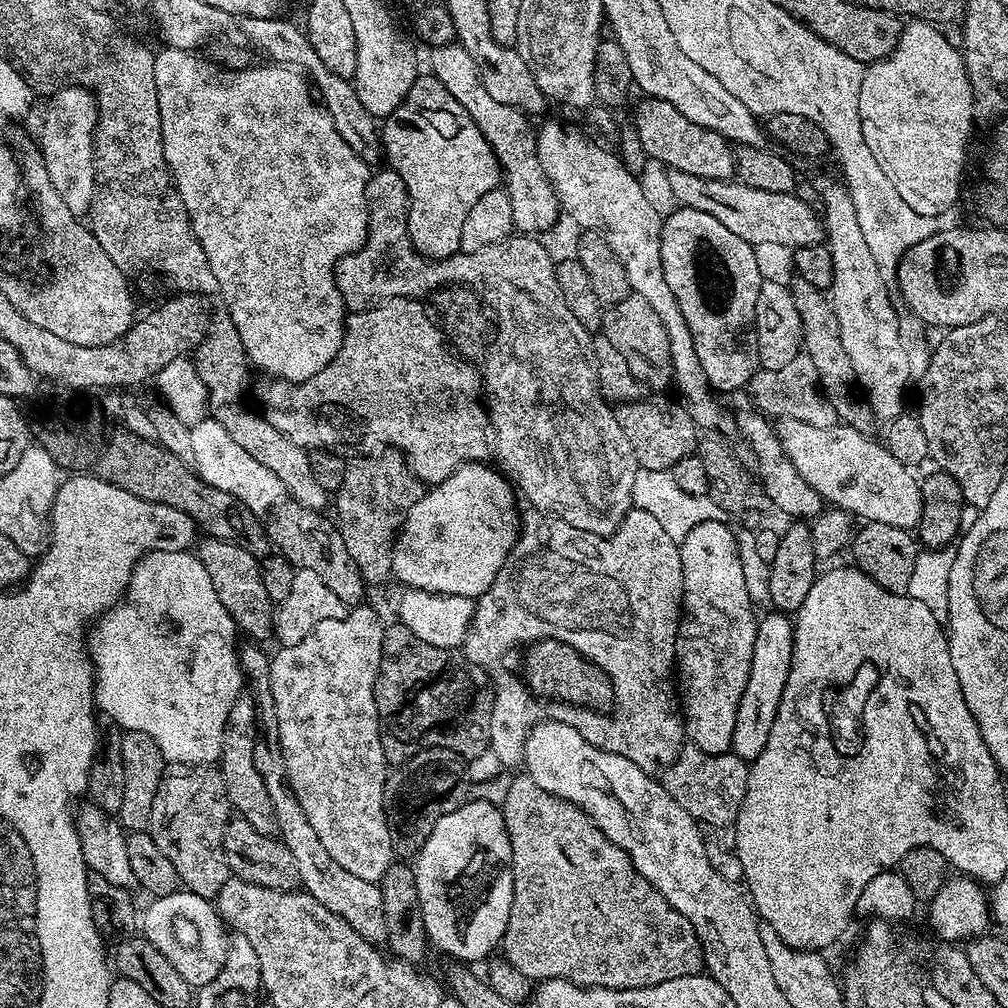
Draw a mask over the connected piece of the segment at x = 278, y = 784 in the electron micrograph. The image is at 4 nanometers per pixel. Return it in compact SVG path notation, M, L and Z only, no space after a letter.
M248 642L239 649L240 670L244 673L247 683L252 684L251 695L256 701L258 724L262 729L262 742L257 743L254 750L254 766L258 766L258 774L262 774L262 782L270 794L270 802L274 802L274 814L278 822L278 838L294 854L294 866L298 866L300 884L307 895L314 897L326 910L330 910L342 922L350 925L362 938L371 944L380 946L386 941L386 917L382 914L382 894L379 883L358 878L358 874L350 874L350 870L342 870L326 846L318 842L318 834L314 834L314 826L310 826L310 818L306 818L306 810L298 802L288 784L286 762L282 758L282 750L278 742L278 722L276 707L270 686L270 656L264 653L263 647Z

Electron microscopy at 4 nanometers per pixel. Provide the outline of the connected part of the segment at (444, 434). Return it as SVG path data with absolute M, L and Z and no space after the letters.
M393 298L377 307L367 308L364 312L351 313L344 325L344 341L338 350L338 354L329 364L322 366L322 370L318 370L318 374L314 374L314 378L306 378L297 384L289 380L275 378L268 378L263 381L265 384L260 388L260 405L258 405L258 408L264 419L270 422L270 426L274 426L274 430L278 430L286 438L290 438L290 442L294 442L298 447L305 450L324 448L327 452L343 453L344 448L356 448L359 444L391 446L393 449L404 453L405 457L410 461L412 473L428 486L441 484L452 471L464 464L483 461L487 457L484 455L487 452L489 455L490 452L490 425L488 413L482 403L481 373L475 363L461 360L452 351L444 335L443 327L433 319L429 309L425 305L424 309L420 304L423 303L416 298Z

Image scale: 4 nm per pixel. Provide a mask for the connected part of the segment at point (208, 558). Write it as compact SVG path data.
M215 538L201 539L198 544L198 555L202 566L206 566L206 574L210 574L210 582L214 582L218 602L226 606L237 629L243 635L245 632L254 642L264 642L260 640L266 639L267 636L271 637L274 602L270 594L266 594L266 586L262 583L258 557L250 550L246 550L243 544L231 544L229 540Z

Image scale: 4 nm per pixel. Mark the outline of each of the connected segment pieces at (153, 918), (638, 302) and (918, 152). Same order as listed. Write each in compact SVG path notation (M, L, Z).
M177 890L155 897L152 905L142 912L142 935L166 956L170 966L186 978L193 990L214 982L222 962L226 960L229 929L217 912L212 900L187 890Z
M630 294L626 298L622 298L622 302L611 305L604 313L602 336L607 344L614 346L614 350L618 350L618 354L622 354L622 358L626 358L630 370L634 370L634 374L638 378L642 378L642 382L646 382L649 389L664 390L667 384L669 387L673 383L670 338L666 338L666 326L662 326L662 318L658 318L658 314L654 314L654 310L650 307L650 302L646 302L646 298Z
M927 20L905 23L896 49L886 58L865 67L858 93L860 133L862 138L866 138L866 146L874 162L878 162L884 179L900 200L919 216L929 218L940 218L943 212L950 211L960 196L964 155L968 152L968 139L974 125L970 78L966 74L961 49L957 45L955 48L940 32L943 31Z

